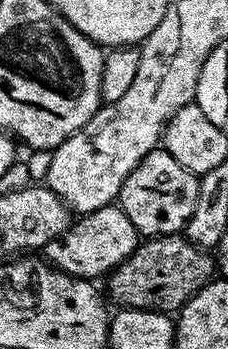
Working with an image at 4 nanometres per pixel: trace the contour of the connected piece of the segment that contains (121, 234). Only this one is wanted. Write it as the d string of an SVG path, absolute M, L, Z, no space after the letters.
M110 204L90 214L80 215L60 238L45 245L43 254L50 266L56 266L64 274L98 280L104 279L119 263L127 260L138 245L137 229L131 220L127 220L127 212L123 212L120 205Z

